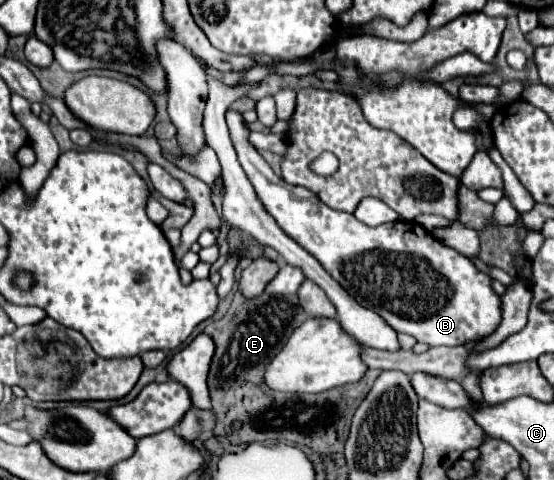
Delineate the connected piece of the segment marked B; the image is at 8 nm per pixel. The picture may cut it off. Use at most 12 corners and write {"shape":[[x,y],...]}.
{"shape":[[239,162],[279,228],[365,308],[429,346],[493,334],[501,298],[417,222],[361,224]]}

